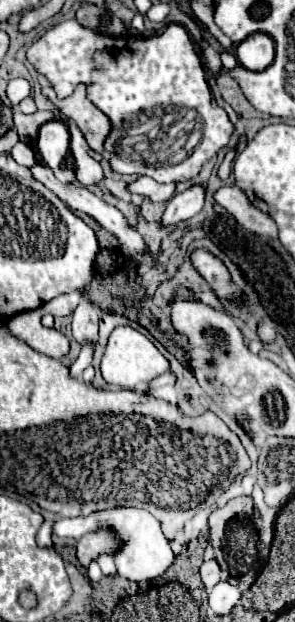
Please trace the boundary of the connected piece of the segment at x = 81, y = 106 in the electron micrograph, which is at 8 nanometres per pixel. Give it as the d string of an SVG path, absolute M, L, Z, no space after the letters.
M77 85L75 91L65 99L57 99L55 91L51 87L43 87L41 91L65 115L65 119L73 121L81 129L81 133L83 133L85 141L91 145L91 149L101 153L105 135L109 135L109 119L105 119L105 113L101 113L85 97L85 87Z

